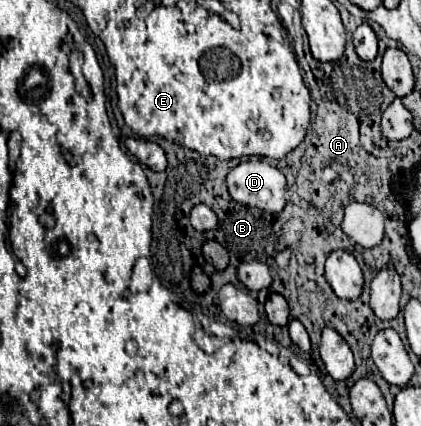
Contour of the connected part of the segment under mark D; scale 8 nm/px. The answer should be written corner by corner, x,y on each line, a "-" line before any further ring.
242,160
228,172
228,192
236,202
264,212
282,212
286,204
286,178
266,160

